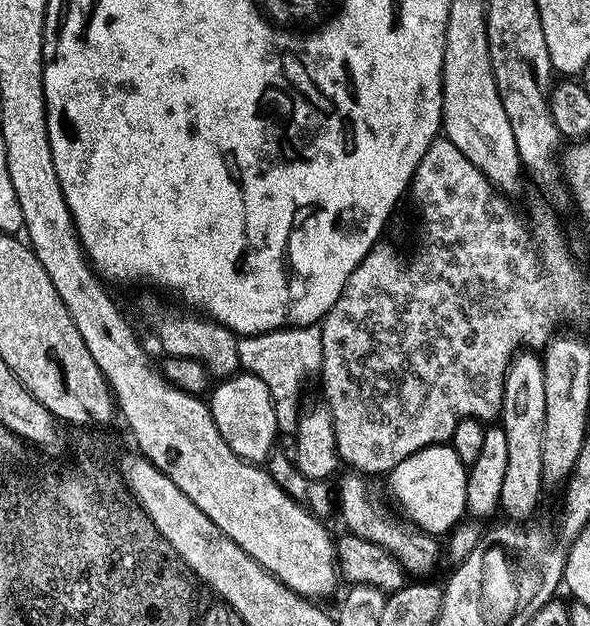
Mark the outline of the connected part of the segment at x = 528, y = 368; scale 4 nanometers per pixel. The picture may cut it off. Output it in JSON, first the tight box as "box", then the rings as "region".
{"box":[500,353,546,524],"region":[[[520,353],[512,361],[512,368],[504,382],[504,414],[502,426],[510,453],[510,466],[506,469],[506,481],[502,485],[500,511],[508,514],[513,524],[527,524],[544,495],[544,466],[542,465],[542,441],[546,433],[546,377],[544,360],[536,353]]]}

